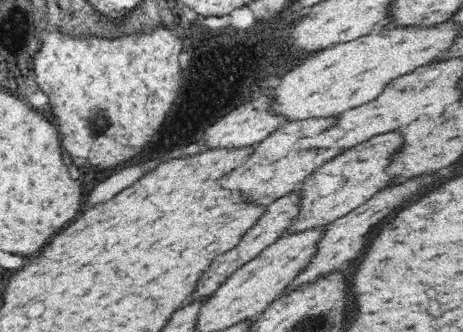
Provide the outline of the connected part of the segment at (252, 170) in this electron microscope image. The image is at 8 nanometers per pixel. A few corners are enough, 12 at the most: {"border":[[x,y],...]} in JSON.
{"border":[[337,116],[289,122],[221,184],[261,206],[295,190],[337,150],[301,150]]}

